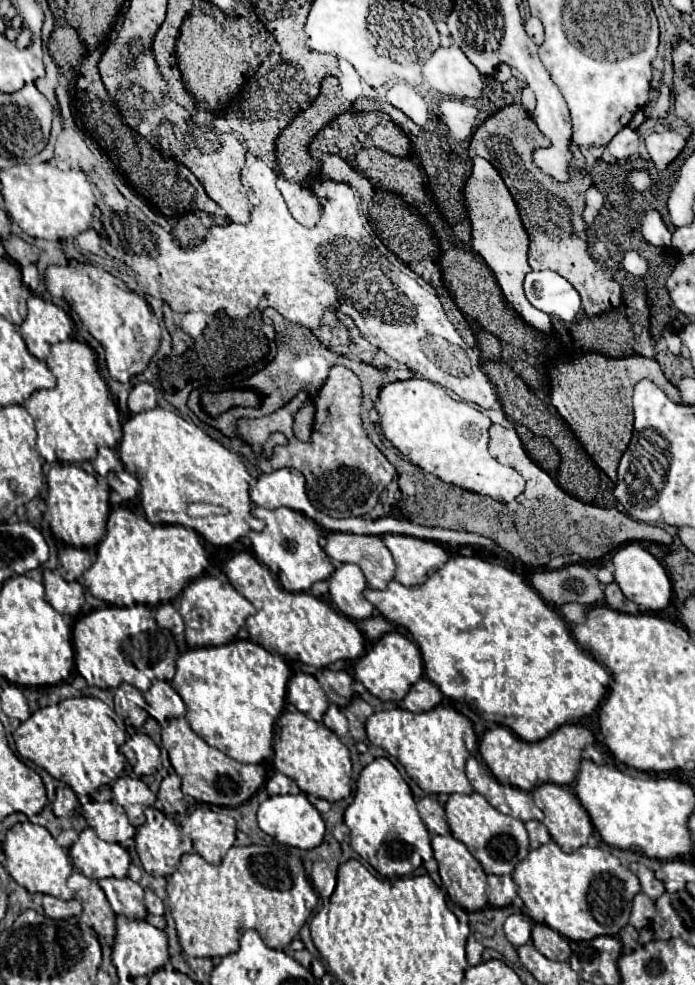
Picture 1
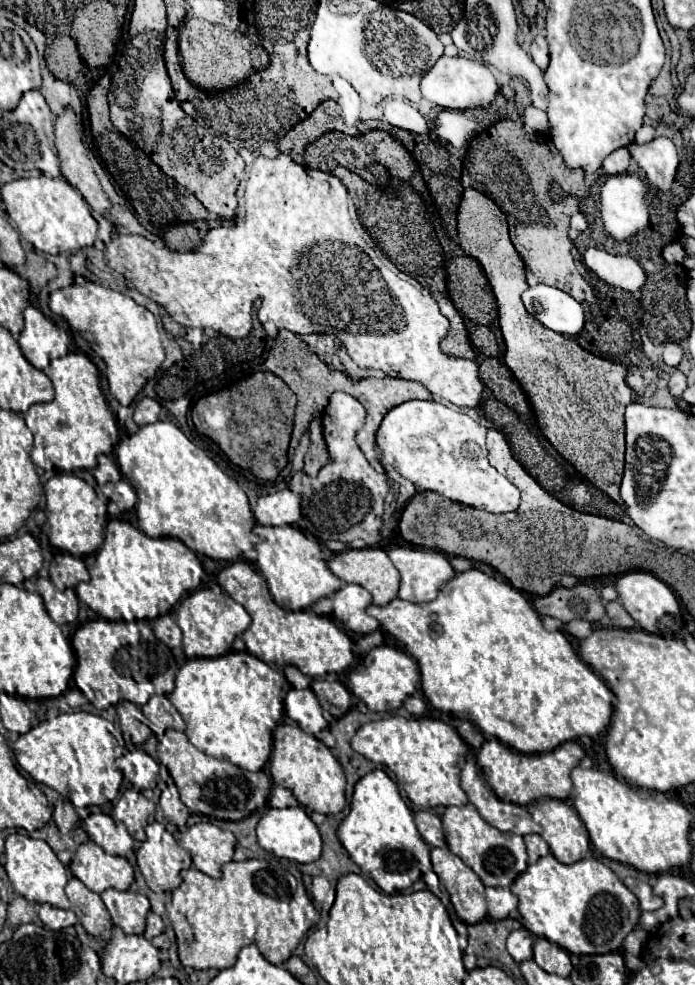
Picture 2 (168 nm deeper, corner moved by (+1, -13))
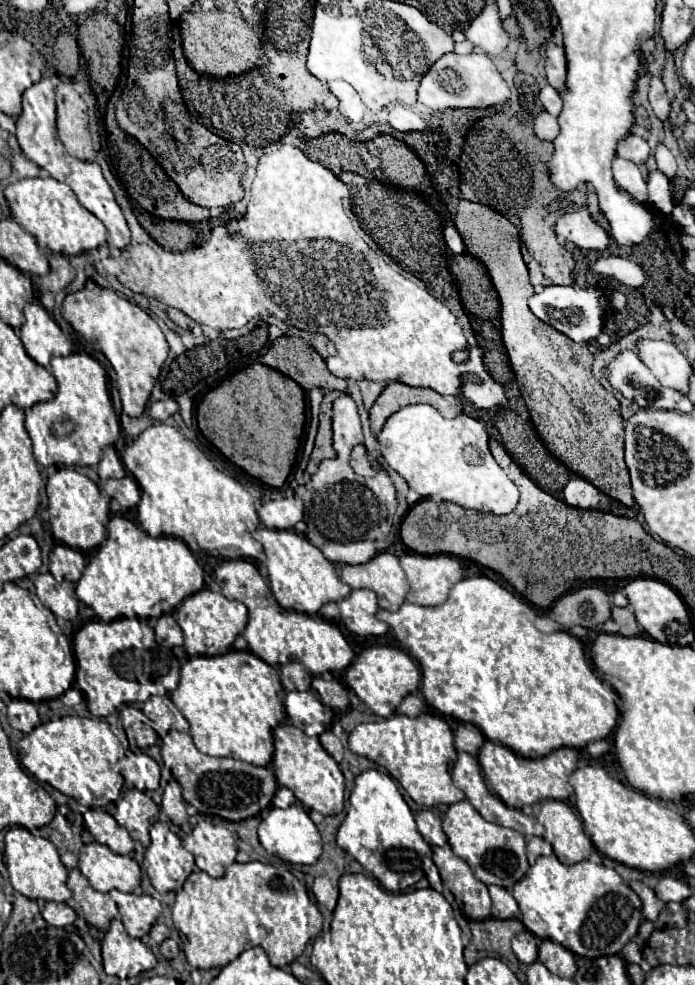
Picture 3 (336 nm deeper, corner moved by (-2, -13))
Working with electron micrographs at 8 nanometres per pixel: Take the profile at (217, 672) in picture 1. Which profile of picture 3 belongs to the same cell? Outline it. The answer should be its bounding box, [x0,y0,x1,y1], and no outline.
[170,651,286,767]

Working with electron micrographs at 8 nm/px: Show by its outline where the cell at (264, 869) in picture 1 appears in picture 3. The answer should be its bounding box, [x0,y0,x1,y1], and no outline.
[172,861,322,969]

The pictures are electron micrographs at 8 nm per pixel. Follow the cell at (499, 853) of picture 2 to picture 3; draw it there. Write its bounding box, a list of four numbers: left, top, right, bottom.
[442,801,530,889]

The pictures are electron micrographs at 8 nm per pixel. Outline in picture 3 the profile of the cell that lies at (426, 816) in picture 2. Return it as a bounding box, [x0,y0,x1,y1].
[416,809,448,847]

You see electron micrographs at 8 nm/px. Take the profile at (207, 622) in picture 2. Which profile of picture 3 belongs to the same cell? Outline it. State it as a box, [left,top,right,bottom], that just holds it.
[176,589,248,655]

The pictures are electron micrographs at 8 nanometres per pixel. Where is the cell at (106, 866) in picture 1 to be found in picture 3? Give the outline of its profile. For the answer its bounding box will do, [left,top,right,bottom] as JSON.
[78,843,140,893]

